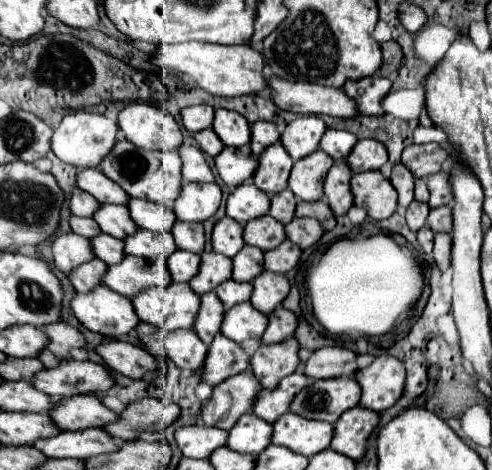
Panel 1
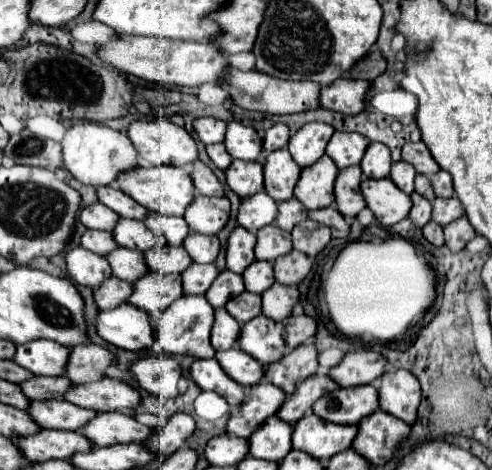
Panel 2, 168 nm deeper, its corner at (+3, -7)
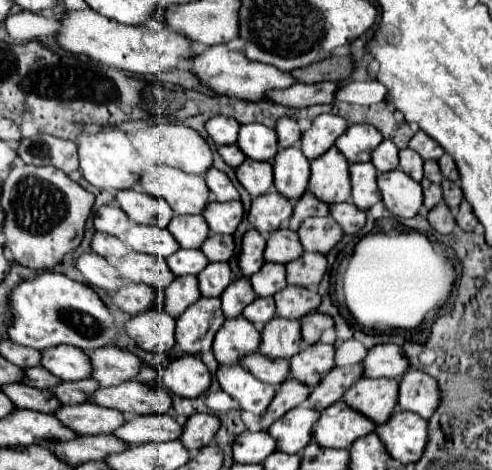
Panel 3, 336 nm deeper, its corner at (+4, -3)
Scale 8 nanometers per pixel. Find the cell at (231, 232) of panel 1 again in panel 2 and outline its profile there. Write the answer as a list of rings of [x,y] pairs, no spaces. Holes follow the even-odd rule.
[[[234,227],[226,241],[226,267],[234,273],[242,273],[254,261],[256,235],[244,227]]]

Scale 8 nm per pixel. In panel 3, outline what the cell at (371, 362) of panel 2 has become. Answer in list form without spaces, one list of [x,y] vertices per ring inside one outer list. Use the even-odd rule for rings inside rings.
[[[393,343],[375,345],[369,349],[365,361],[365,375],[367,377],[393,377],[399,379],[405,375],[405,371],[411,369],[407,355],[403,353],[403,347]]]

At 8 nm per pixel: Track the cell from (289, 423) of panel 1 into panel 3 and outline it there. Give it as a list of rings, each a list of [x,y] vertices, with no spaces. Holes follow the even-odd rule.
[[[337,401],[335,405],[327,407],[321,413],[321,419],[317,421],[313,435],[315,435],[315,441],[321,443],[321,447],[349,449],[353,441],[371,433],[375,427],[377,423],[367,419],[363,413],[351,409],[343,401]]]

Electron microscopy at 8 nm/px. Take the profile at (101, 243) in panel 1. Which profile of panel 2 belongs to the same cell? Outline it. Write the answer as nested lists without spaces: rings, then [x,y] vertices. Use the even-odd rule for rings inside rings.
[[[116,247],[114,251],[110,251],[110,255],[106,255],[106,261],[110,263],[112,273],[128,283],[142,277],[144,271],[148,271],[146,263],[142,263],[142,253],[126,247]]]

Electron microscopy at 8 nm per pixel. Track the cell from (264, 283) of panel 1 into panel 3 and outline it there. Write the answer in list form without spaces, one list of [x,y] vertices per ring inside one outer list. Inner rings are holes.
[[[287,285],[285,291],[275,295],[277,315],[283,319],[301,319],[303,315],[315,311],[321,305],[321,295],[311,289],[301,289]]]

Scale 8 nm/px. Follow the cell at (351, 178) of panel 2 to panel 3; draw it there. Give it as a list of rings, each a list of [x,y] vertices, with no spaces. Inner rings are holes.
[[[353,163],[349,171],[353,185],[353,203],[367,211],[371,205],[381,201],[381,191],[377,187],[377,169],[373,163]]]

